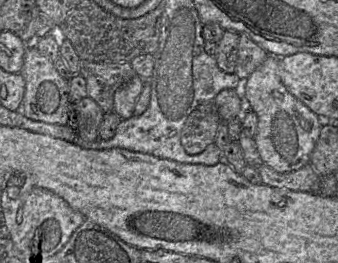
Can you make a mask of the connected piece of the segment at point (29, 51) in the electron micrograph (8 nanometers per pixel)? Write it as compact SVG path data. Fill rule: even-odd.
M26 47L23 55L23 64L20 75L25 82L24 95L16 110L23 116L50 124L67 125L69 114L69 82L63 78L53 61L43 56L35 47Z

